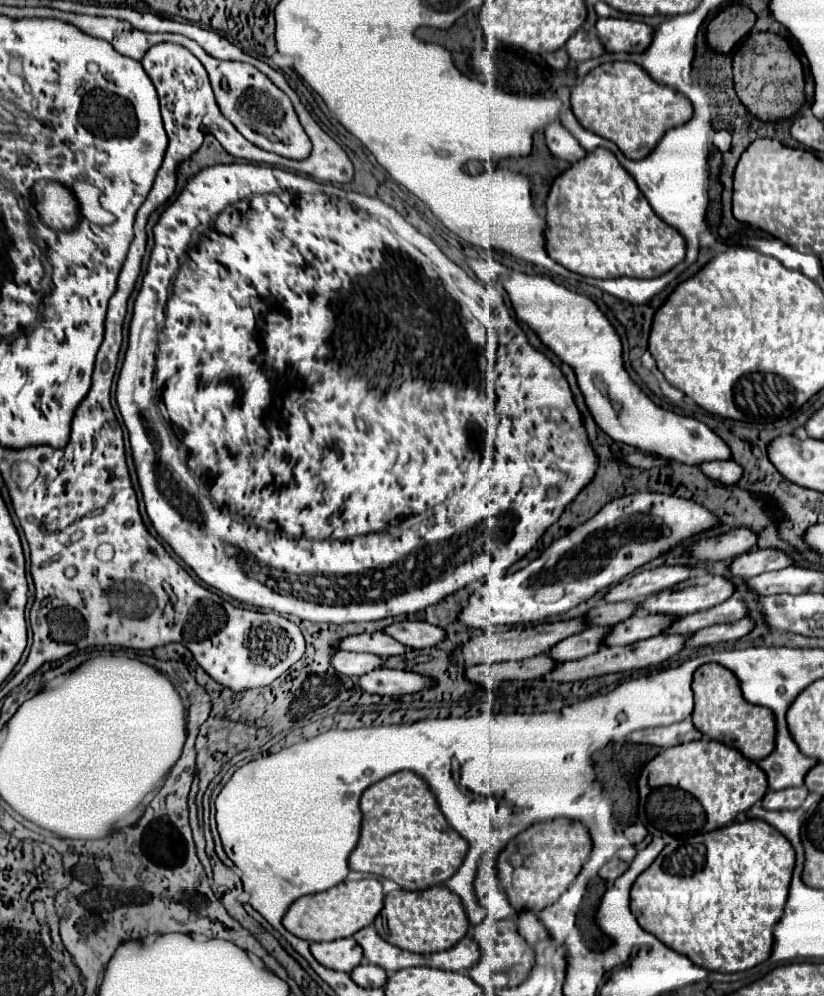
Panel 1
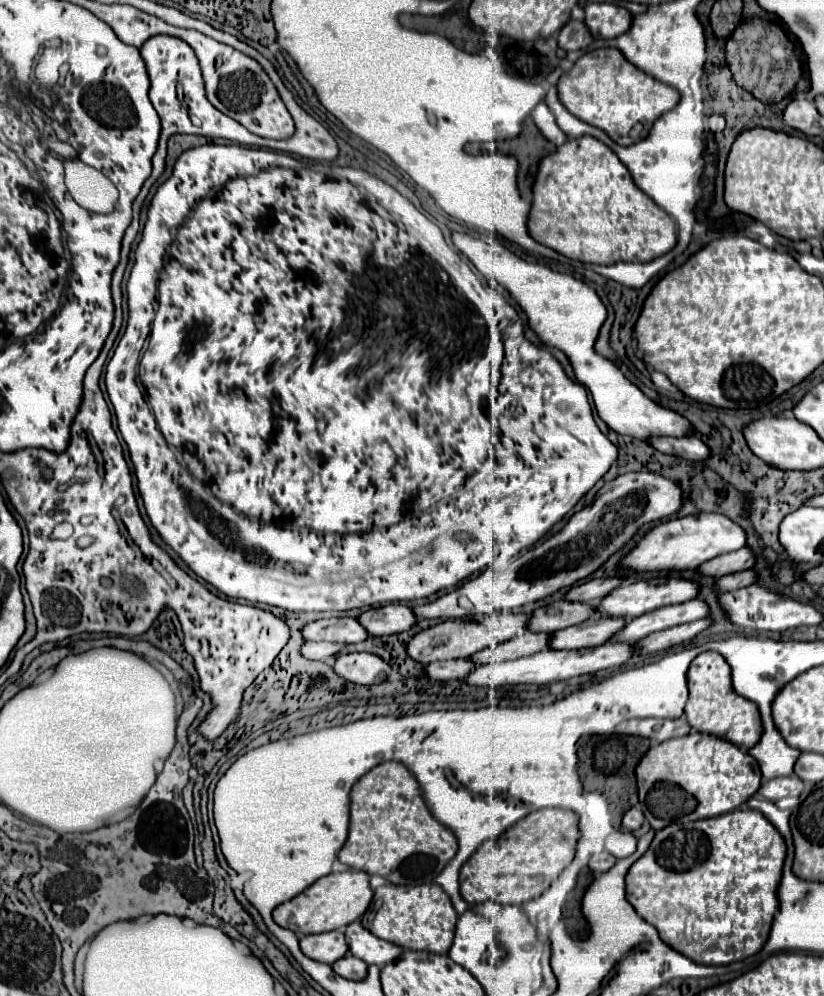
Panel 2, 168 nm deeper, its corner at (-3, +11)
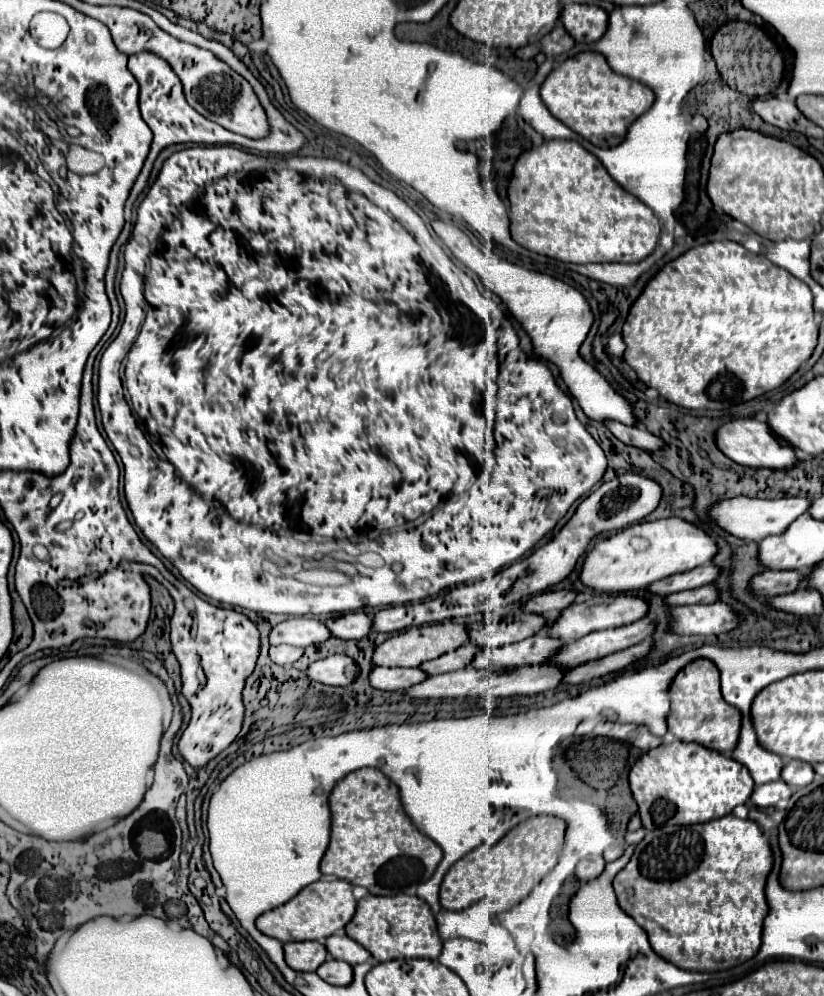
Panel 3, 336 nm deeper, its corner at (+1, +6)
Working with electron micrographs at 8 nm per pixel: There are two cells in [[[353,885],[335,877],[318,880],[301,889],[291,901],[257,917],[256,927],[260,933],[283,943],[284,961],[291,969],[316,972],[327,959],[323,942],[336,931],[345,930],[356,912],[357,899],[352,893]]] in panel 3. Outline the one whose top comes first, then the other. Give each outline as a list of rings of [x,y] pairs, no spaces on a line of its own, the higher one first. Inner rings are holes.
[[[335,877],[318,880],[301,889],[291,901],[280,905],[257,917],[256,927],[267,937],[281,943],[321,941],[336,931],[345,930],[345,925],[352,920],[356,912],[357,899],[352,893],[353,885]]]
[[[321,941],[288,942],[283,944],[284,961],[291,969],[316,972],[327,959],[326,947]]]

